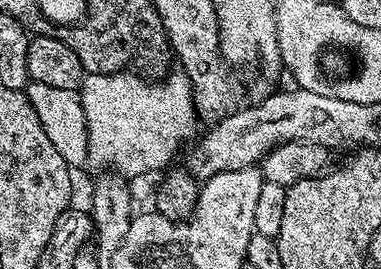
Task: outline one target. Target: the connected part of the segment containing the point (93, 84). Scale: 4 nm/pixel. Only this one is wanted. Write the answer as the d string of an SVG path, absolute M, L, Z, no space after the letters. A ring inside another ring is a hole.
M135 72L87 74L77 93L87 121L88 163L107 166L103 168L110 168L127 180L138 174L147 174L150 170L162 171L170 167L171 157L179 150L179 142L187 142L191 137L194 139L195 129L201 126L201 118L195 112L195 101L191 95L191 82L182 72L168 73L162 80L148 80Z

